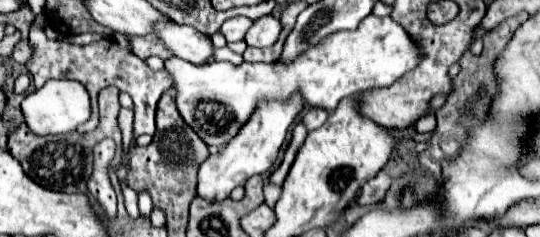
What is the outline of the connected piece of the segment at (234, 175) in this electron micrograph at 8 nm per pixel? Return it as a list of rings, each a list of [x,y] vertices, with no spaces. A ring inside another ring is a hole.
[[[292,96],[292,100],[286,102],[268,102],[260,104],[260,108],[252,114],[252,120],[244,124],[236,140],[230,140],[228,146],[224,146],[222,152],[216,156],[210,156],[198,170],[198,196],[208,202],[220,202],[230,196],[230,192],[236,186],[244,186],[246,180],[254,174],[266,174],[270,166],[276,162],[278,150],[286,138],[286,132],[294,118],[300,114],[304,104]]]

